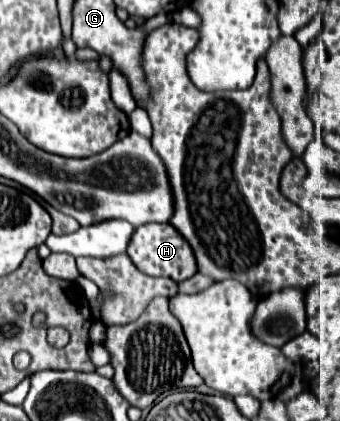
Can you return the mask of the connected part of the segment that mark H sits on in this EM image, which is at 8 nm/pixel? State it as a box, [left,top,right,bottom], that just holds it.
[127,224,197,282]

